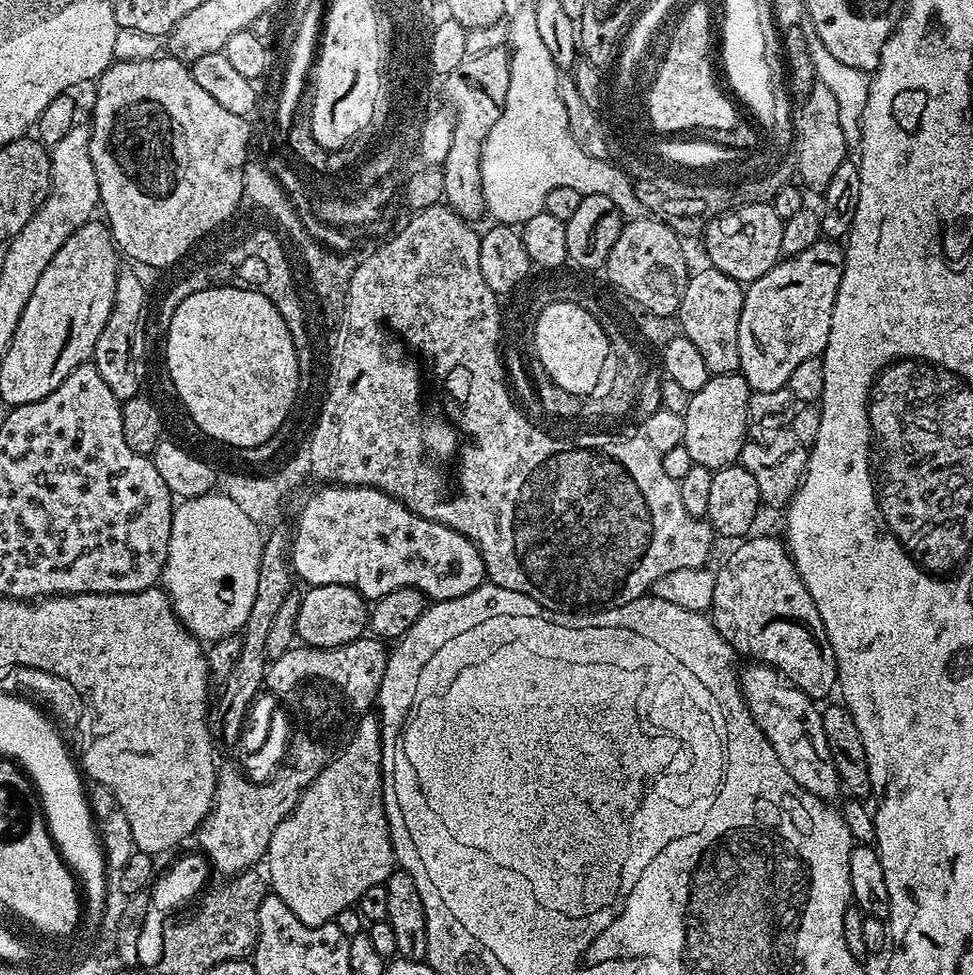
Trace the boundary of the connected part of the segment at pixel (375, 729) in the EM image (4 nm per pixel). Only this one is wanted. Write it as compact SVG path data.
M369 714L359 721L355 741L356 744L343 751L346 762L333 760L327 768L317 771L313 780L307 781L296 810L276 827L268 847L272 860L271 891L282 898L306 926L317 928L335 921L336 915L351 909L370 886L385 883L397 867L392 832L388 829L388 812L384 809L386 756L380 753L382 735L380 721L375 715Z

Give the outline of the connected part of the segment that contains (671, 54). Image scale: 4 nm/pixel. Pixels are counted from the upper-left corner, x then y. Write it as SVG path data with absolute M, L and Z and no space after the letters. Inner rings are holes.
M692 4L680 16L676 29L672 32L672 41L667 41L663 49L664 61L659 79L652 94L652 117L660 128L691 127L693 130L709 128L712 132L728 132L736 124L736 108L733 97L716 81L718 68L712 65L712 12L704 4Z

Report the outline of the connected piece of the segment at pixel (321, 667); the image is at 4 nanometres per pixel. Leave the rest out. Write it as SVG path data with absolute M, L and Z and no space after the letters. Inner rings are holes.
M365 634L359 640L337 648L294 646L290 650L286 650L286 654L282 654L282 658L269 663L262 684L265 689L273 690L276 687L293 685L293 681L308 676L308 673L317 673L320 676L331 677L332 680L343 684L345 692L352 696L357 707L371 709L376 704L376 695L380 693L389 653L389 645L371 634Z

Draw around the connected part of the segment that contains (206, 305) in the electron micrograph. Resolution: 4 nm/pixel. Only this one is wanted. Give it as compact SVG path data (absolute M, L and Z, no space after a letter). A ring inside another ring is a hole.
M210 286L206 290L198 290L186 298L177 308L171 309L168 320L168 345L164 348L164 356L168 359L168 376L172 379L172 384L176 387L176 392L180 395L180 400L184 403L186 411L192 415L192 420L209 436L212 440L221 440L224 444L229 444L233 450L246 447L256 447L264 444L275 434L284 420L293 415L298 404L298 393L300 391L300 370L298 354L292 335L288 329L288 324L284 316L262 293L255 288L247 286Z

